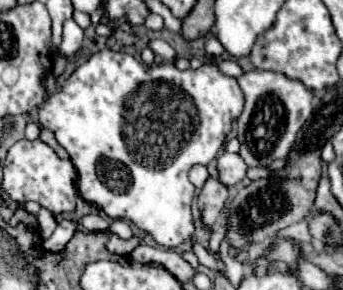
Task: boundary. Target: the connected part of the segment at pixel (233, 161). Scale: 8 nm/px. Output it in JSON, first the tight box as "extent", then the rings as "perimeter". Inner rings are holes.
{"extent":[217,152,247,188],"perimeter":[[[223,152],[219,156],[217,170],[219,170],[219,180],[227,188],[239,186],[243,182],[243,178],[247,176],[247,164],[245,164],[245,160],[239,154],[231,154],[231,152]]]}

